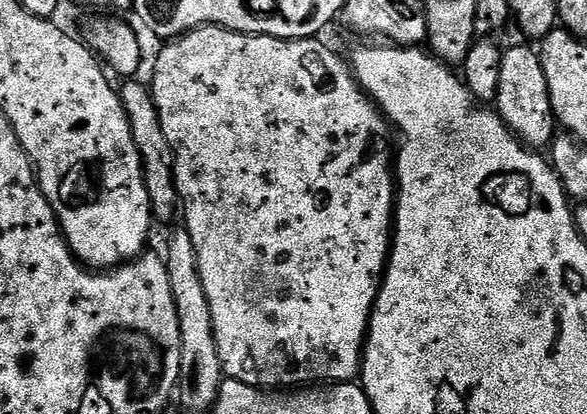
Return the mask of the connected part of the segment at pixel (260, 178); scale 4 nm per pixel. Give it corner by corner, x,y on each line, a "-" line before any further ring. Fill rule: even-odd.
208,26
195,28
170,42
162,45
159,57
155,60
155,73
149,81
149,89
155,100
157,114
160,115
161,128
169,146
175,155
175,186
178,199
181,201
181,218
189,238
193,240
193,250
197,256
197,270
201,276
201,286
205,286
205,298
209,300
209,314
213,320
213,338
216,342
217,354
224,377
240,380
254,388
264,390
291,390
296,386
319,386
324,382
351,382
360,375
361,355
371,322
371,309
375,306
375,297
379,294
379,286
387,266
389,247
393,239
393,209
397,195
397,184
393,179
393,144
387,141
389,124
382,112
375,107
370,96
359,87
354,75
346,63
343,64
322,44
322,39
308,38
305,40
282,40
272,36
246,36
243,32
230,32
228,28
-
367,156
367,168
359,168

